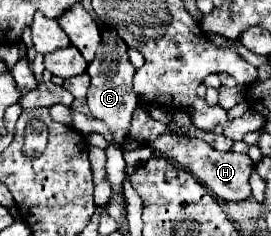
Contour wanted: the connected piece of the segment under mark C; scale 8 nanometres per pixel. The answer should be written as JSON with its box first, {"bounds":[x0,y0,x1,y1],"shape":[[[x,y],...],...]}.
{"bounds":[87,28,139,140],"shape":[[[111,28],[101,30],[101,46],[97,48],[93,64],[87,66],[87,74],[91,76],[91,86],[87,92],[87,104],[91,110],[91,116],[97,120],[103,120],[115,140],[125,140],[125,128],[129,128],[129,120],[133,114],[133,108],[139,106],[137,94],[131,88],[135,66],[131,64],[127,56],[127,44],[119,38],[119,34]]]}

